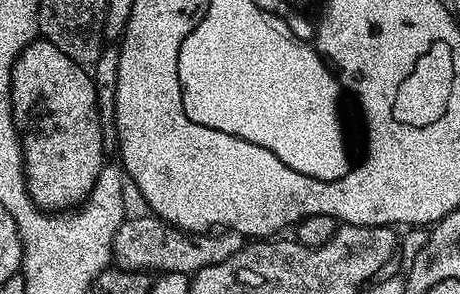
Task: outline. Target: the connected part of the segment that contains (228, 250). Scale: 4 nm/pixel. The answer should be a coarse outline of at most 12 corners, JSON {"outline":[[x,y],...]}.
{"outline":[[158,215],[124,218],[111,246],[124,271],[195,272],[245,246]]}

